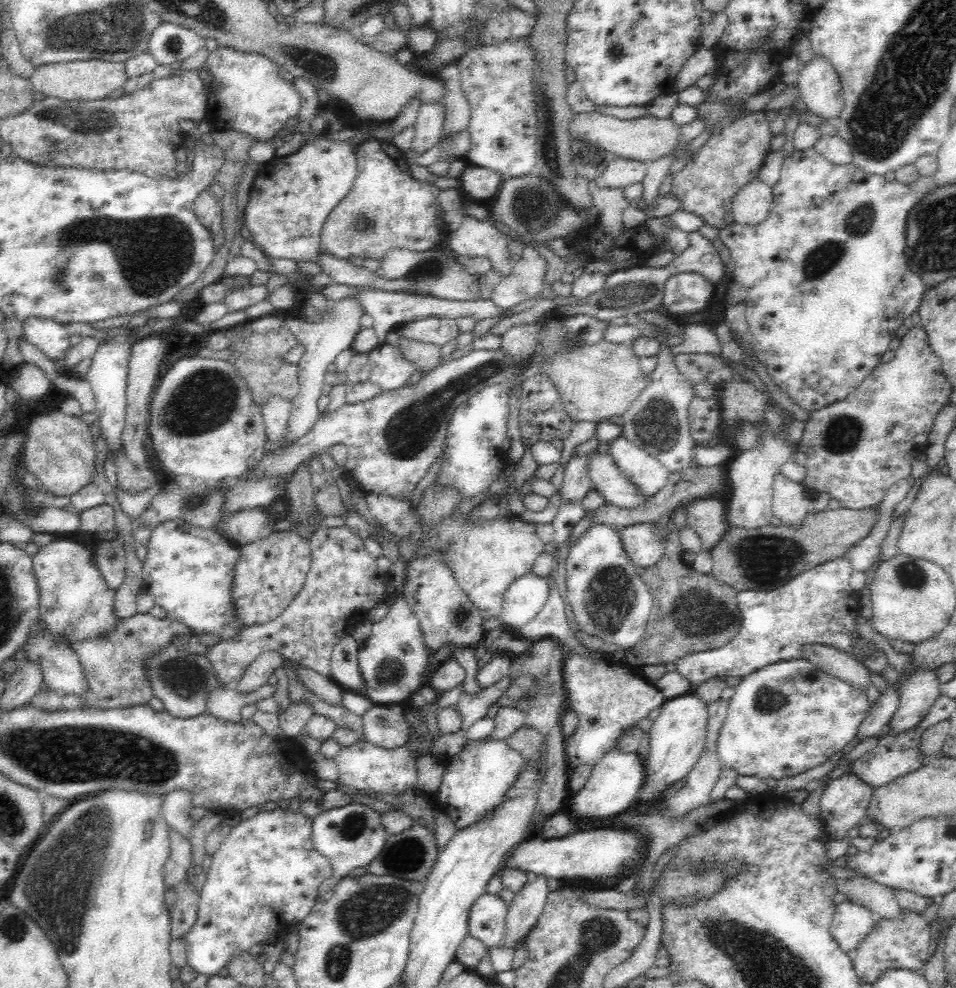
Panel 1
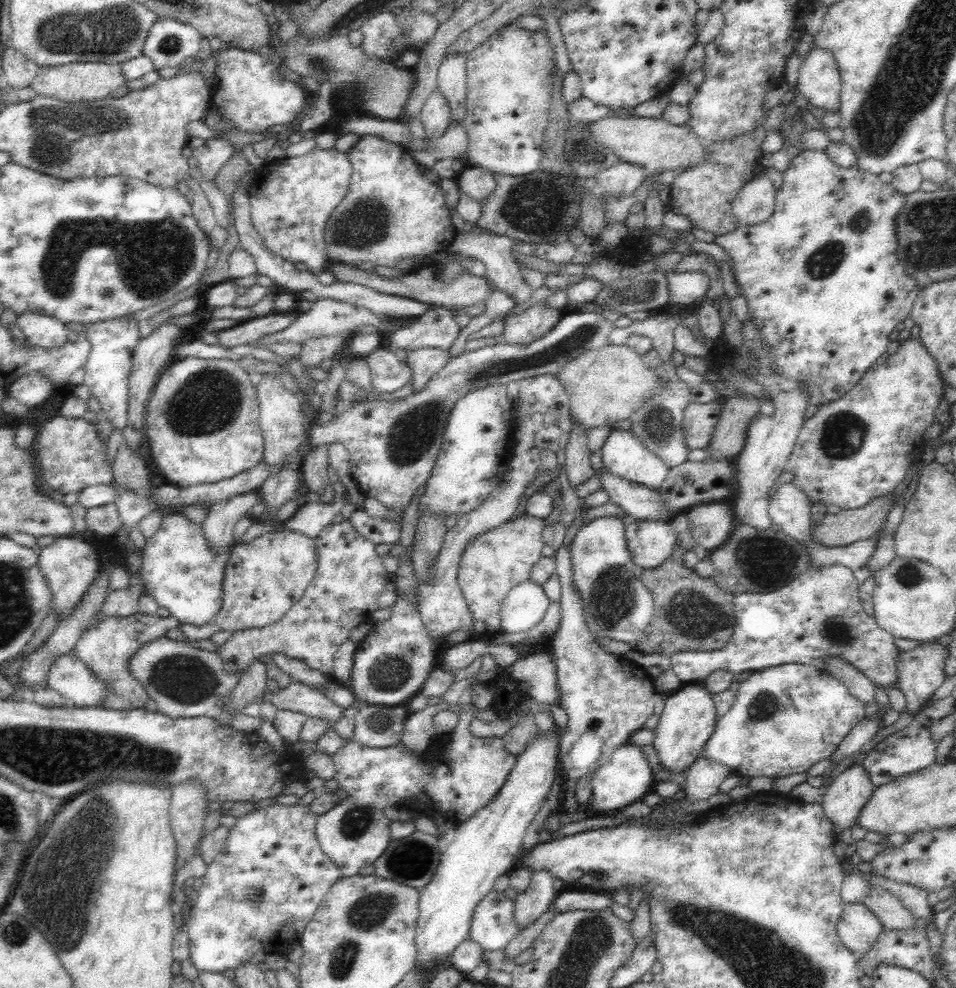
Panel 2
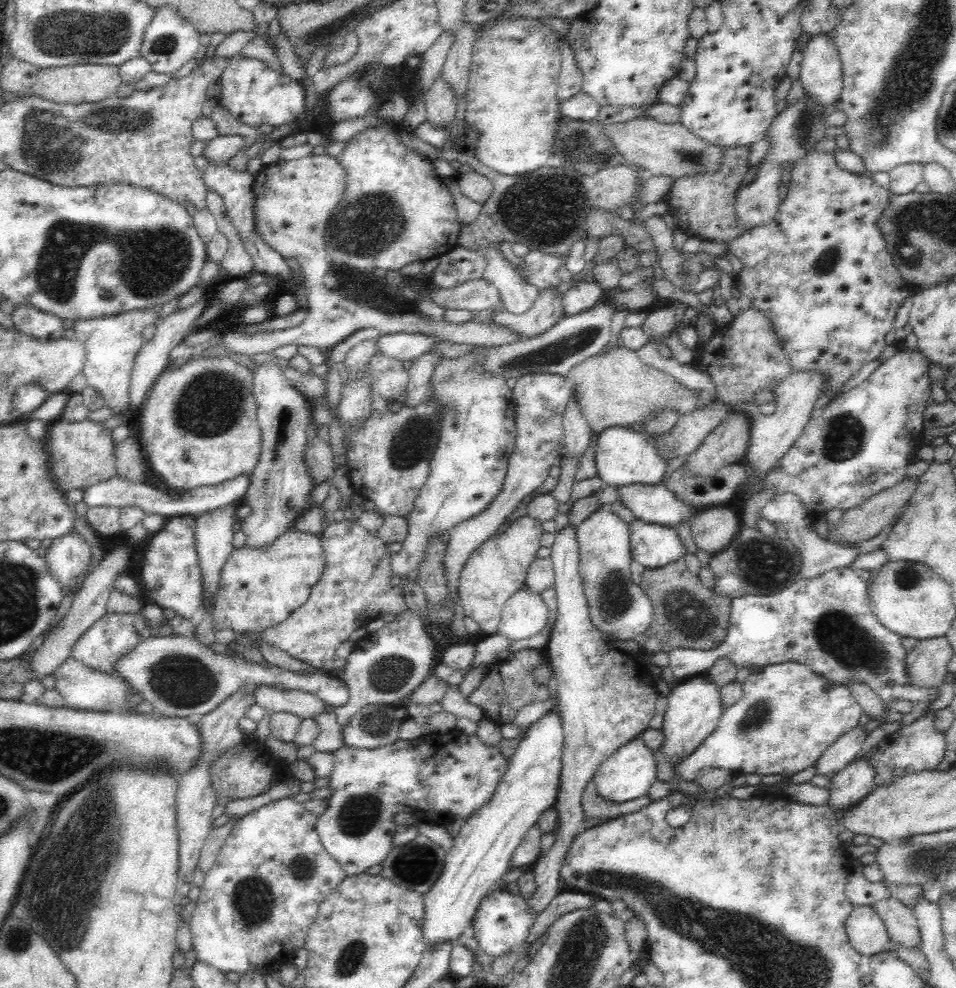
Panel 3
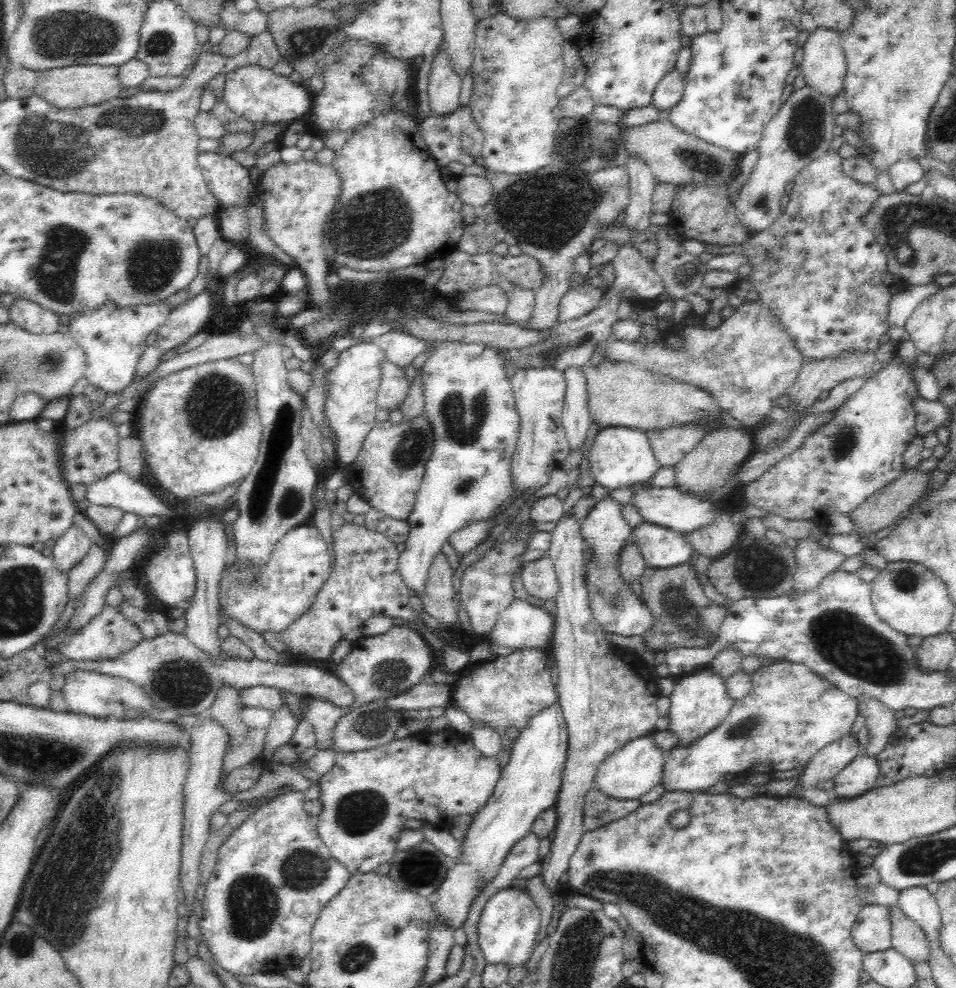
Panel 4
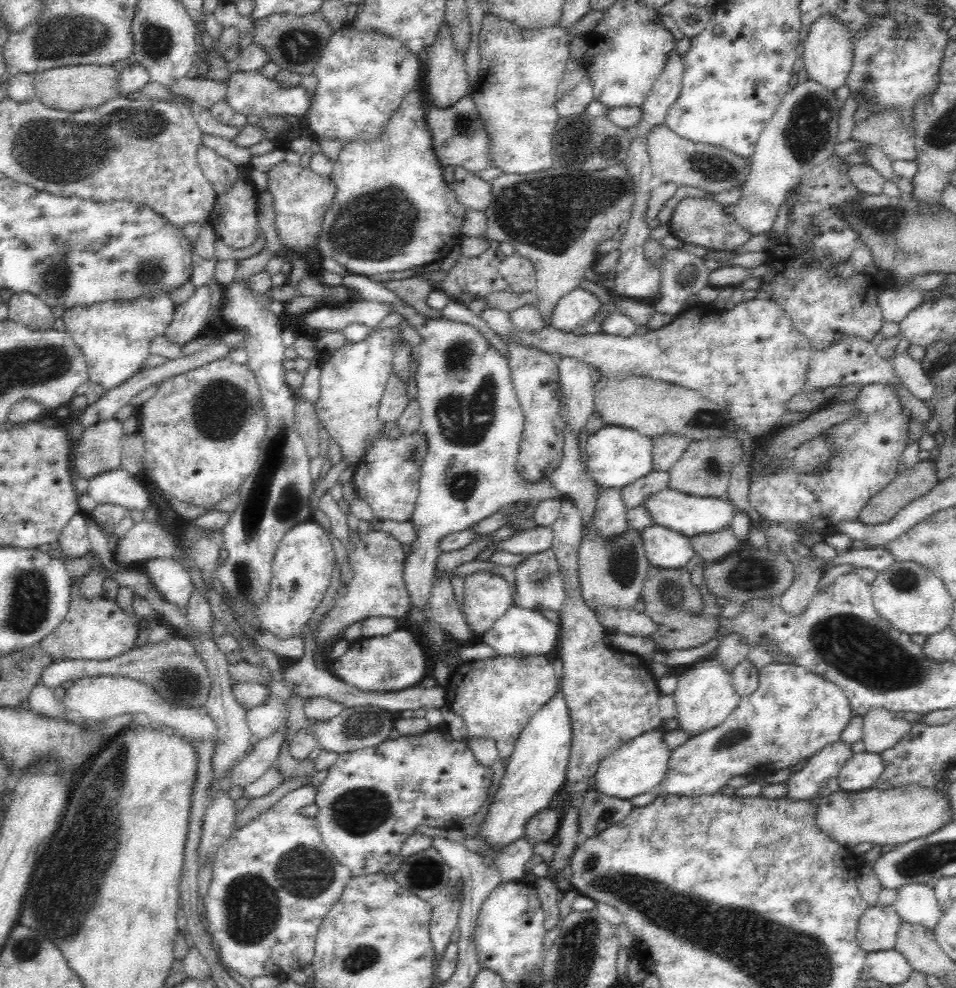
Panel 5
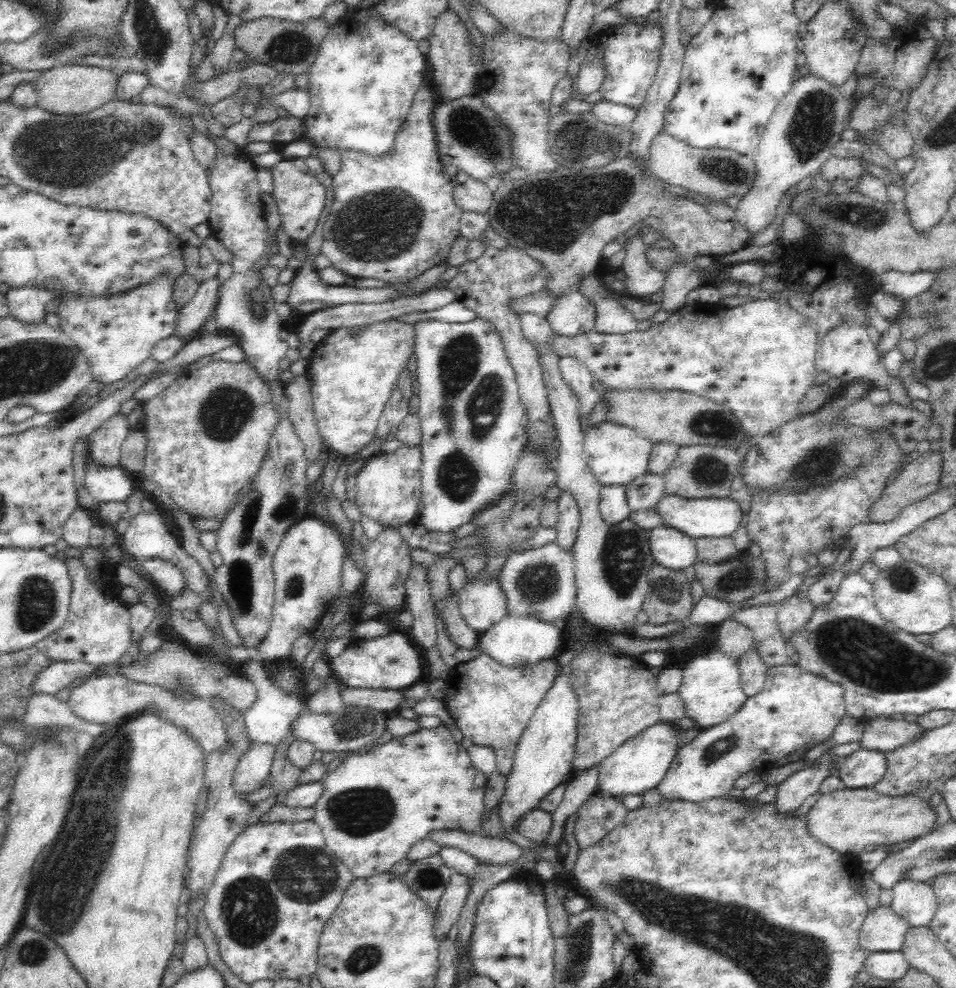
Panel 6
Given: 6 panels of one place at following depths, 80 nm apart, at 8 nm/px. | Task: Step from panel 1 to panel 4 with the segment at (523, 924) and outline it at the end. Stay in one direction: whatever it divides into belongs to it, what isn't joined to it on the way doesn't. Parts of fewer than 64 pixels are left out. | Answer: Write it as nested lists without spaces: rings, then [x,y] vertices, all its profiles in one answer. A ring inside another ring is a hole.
[[[564,512],[554,523],[551,545],[546,552],[554,563],[559,580],[550,652],[554,658],[554,667],[558,668],[560,675],[556,691],[569,734],[568,758],[554,806],[558,817],[553,832],[554,840],[549,853],[540,860],[540,875],[554,894],[585,832],[584,801],[587,792],[595,784],[599,765],[627,742],[656,731],[659,718],[657,701],[661,696],[652,669],[639,655],[608,642],[606,631],[592,613],[583,571],[586,544],[581,531],[582,523],[572,512]]]

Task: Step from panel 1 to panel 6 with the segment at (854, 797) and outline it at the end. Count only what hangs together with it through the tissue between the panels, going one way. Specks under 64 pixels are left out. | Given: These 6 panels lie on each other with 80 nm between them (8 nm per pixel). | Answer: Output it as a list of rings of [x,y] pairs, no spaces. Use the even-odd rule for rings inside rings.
[[[860,748],[839,762],[839,778],[848,788],[871,788],[887,771],[886,754]]]

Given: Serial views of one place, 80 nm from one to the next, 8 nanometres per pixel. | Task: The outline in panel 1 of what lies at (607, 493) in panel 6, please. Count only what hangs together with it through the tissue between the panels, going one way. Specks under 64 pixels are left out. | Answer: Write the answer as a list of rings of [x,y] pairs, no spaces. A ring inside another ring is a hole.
[[[592,524],[574,544],[565,562],[565,604],[570,604],[584,634],[599,636],[608,644],[629,650],[638,644],[646,631],[653,609],[653,596],[641,579],[639,568],[624,550],[620,528]]]

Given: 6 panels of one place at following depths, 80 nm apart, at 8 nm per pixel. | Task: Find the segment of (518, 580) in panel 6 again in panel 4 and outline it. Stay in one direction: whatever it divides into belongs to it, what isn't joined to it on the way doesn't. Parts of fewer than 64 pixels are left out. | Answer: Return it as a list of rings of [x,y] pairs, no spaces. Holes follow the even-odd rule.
[[[544,554],[536,560],[526,562],[520,570],[520,576],[528,596],[540,600],[553,600],[559,594],[559,580],[552,559]]]

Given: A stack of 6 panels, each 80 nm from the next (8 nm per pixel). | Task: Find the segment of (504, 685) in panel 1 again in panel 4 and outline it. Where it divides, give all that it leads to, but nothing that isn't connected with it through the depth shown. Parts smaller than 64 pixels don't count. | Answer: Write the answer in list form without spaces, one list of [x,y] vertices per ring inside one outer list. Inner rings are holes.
[[[424,730],[419,731],[418,734],[412,734],[406,738],[395,738],[390,740],[388,744],[383,744],[377,748],[370,748],[369,750],[357,751],[357,752],[336,752],[334,767],[330,769],[326,774],[321,775],[319,780],[319,797],[318,801],[322,805],[322,812],[317,815],[317,832],[321,836],[321,839],[325,842],[325,845],[330,849],[331,855],[338,862],[342,863],[349,871],[351,876],[357,874],[366,874],[372,872],[374,868],[378,868],[380,864],[390,862],[394,853],[397,851],[397,840],[400,833],[406,829],[404,823],[409,820],[421,820],[425,824],[432,824],[436,827],[447,827],[452,819],[456,816],[474,816],[490,798],[490,795],[495,789],[498,778],[500,778],[501,771],[497,758],[487,758],[481,756],[474,745],[467,736],[454,732],[444,732]]]

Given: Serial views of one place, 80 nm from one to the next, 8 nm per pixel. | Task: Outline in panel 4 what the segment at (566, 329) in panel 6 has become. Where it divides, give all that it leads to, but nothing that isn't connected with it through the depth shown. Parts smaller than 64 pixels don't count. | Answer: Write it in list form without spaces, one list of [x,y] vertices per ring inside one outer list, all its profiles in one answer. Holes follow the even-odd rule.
[[[586,284],[572,287],[561,298],[558,308],[556,324],[566,322],[589,313],[598,306],[604,296],[605,289],[586,286]]]

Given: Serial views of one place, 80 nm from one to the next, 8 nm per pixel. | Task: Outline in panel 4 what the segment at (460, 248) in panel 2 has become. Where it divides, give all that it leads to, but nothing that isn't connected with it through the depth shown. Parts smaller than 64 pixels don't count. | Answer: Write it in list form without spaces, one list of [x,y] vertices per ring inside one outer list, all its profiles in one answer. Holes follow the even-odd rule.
[[[498,280],[498,287],[509,296],[505,315],[510,321],[526,326],[535,307],[535,291],[518,288],[507,280]]]

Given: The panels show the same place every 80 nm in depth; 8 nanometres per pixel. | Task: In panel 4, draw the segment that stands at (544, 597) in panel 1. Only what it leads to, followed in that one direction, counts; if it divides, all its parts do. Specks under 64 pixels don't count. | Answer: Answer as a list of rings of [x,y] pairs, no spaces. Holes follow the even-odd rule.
[[[514,599],[500,614],[498,623],[486,639],[499,647],[516,650],[544,650],[554,638],[553,615],[542,608],[520,599]]]

